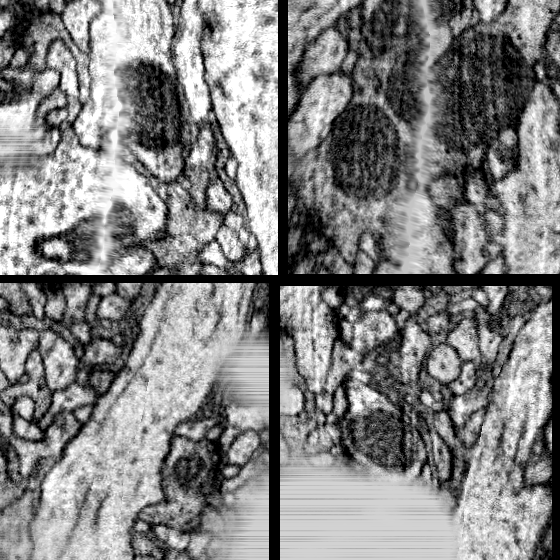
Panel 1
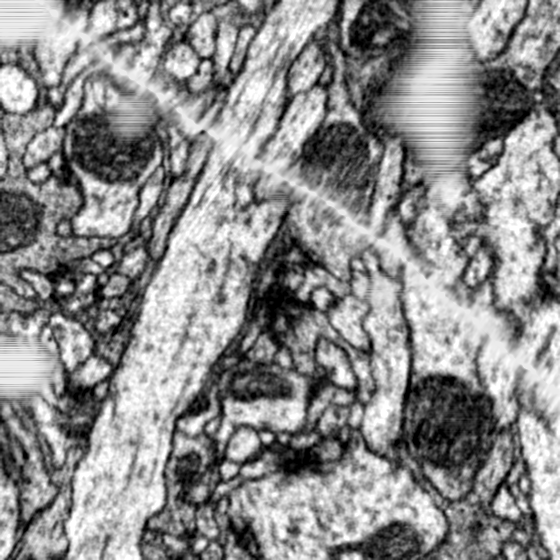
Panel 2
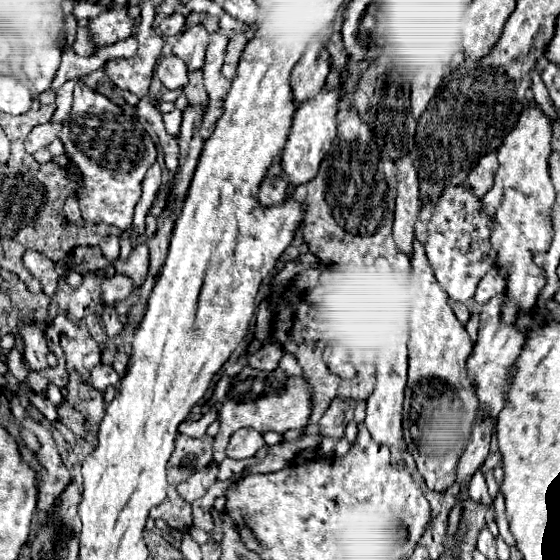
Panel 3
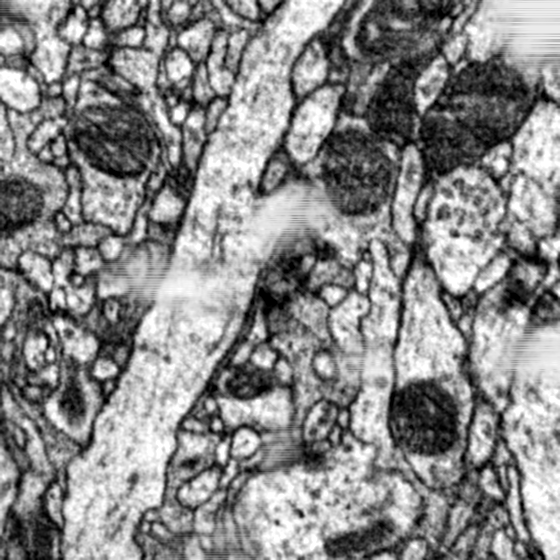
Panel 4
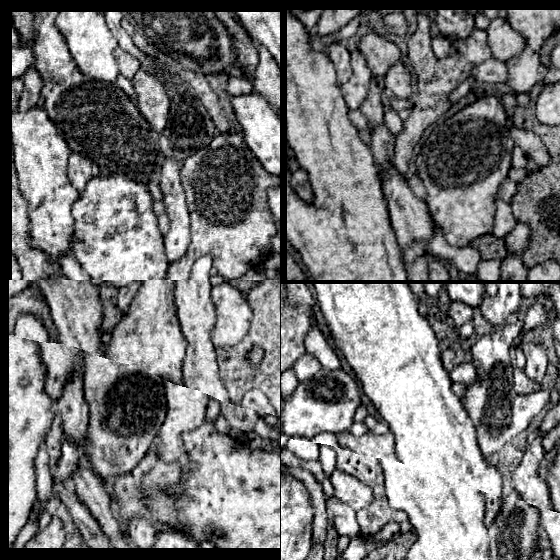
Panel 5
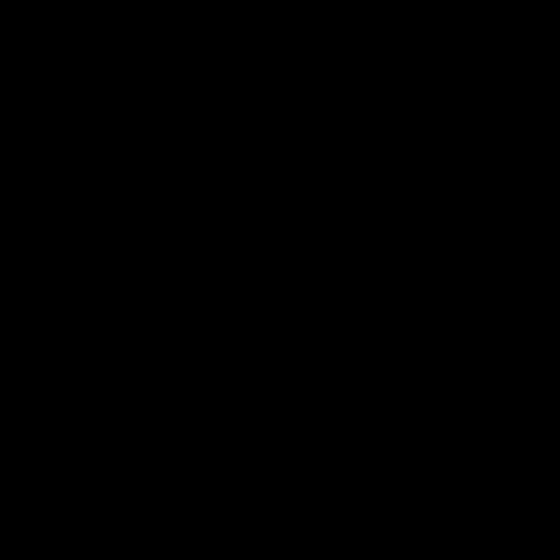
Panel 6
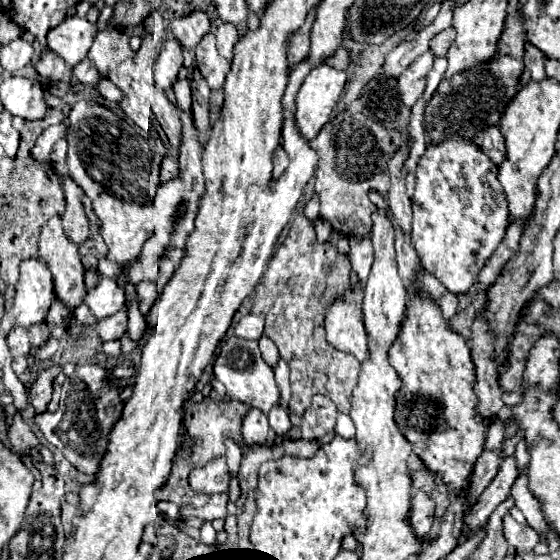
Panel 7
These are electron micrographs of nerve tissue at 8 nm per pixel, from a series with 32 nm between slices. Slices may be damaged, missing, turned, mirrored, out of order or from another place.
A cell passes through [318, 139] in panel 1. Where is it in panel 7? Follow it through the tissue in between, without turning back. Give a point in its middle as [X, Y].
[319, 94]

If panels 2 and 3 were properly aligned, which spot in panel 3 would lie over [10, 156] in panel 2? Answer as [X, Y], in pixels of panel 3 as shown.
[11, 143]

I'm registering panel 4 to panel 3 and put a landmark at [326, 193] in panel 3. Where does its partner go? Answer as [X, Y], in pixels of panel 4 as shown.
[324, 172]

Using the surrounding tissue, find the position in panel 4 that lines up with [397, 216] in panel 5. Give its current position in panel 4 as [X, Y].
[179, 204]

